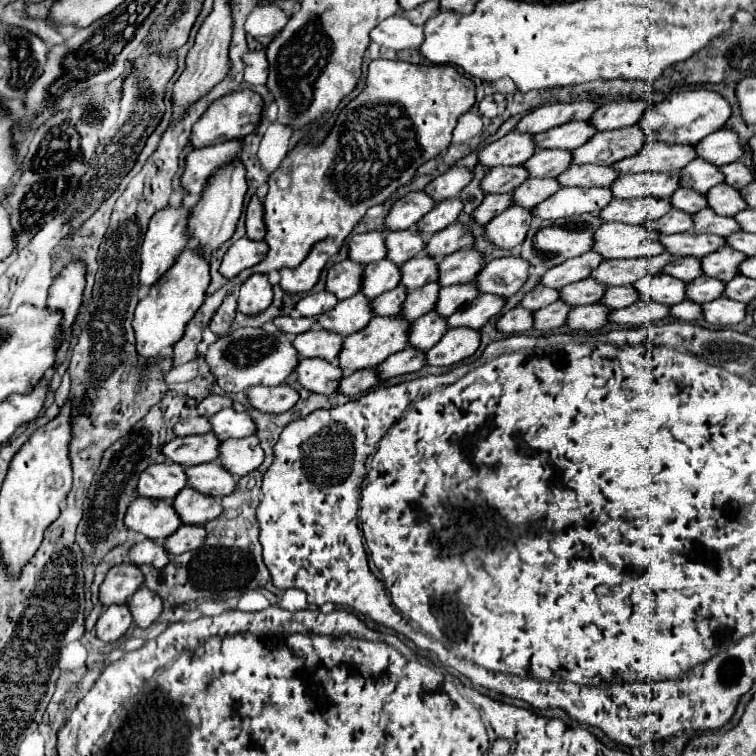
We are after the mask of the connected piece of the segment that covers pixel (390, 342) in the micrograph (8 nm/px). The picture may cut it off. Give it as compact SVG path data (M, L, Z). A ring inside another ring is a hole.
M372 317L372 321L362 331L352 333L344 339L344 345L338 357L338 367L344 369L344 373L372 369L392 353L398 353L406 347L408 347L408 321L400 321L398 317Z

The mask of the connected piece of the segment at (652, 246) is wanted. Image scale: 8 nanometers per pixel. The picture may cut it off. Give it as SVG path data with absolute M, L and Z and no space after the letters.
M602 223L596 231L592 251L600 253L604 259L636 259L654 257L664 249L658 243L658 235L644 225Z

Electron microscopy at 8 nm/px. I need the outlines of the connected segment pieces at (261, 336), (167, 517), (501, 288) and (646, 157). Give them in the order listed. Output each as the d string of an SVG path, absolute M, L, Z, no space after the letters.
M246 327L218 337L206 351L206 363L226 393L238 393L252 385L280 385L298 365L298 353L284 333Z
M136 497L128 507L124 525L126 529L142 533L152 541L164 541L182 525L182 521L168 501Z
M502 257L486 263L474 279L480 293L512 297L528 277L528 263L520 257Z
M646 143L636 155L616 161L612 169L620 175L642 173L642 171L660 171L660 173L678 173L688 161L696 159L692 145L668 145L668 143Z

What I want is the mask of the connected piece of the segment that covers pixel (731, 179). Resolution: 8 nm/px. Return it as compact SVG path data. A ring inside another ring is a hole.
M734 161L734 163L728 163L728 165L722 165L720 171L724 173L724 183L728 183L730 187L744 187L752 181L752 169L748 169L744 163L740 161Z

